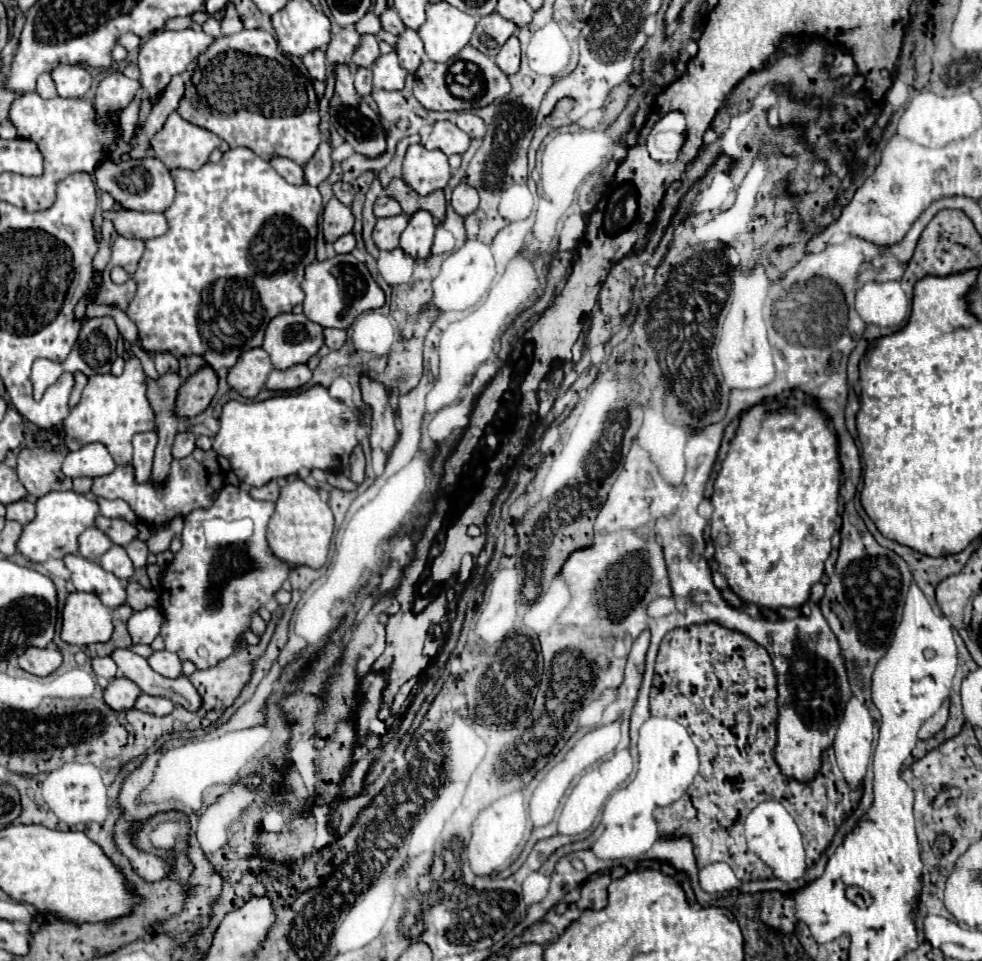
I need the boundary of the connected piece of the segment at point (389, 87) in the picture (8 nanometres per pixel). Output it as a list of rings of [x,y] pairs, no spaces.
[[[388,53],[388,55],[380,55],[380,59],[372,65],[372,73],[374,73],[374,85],[386,91],[400,91],[404,89],[404,79],[406,79],[406,71],[398,65],[398,57],[396,53]]]

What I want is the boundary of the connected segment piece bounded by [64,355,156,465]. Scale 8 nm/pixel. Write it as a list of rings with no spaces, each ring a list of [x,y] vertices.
[[[132,355],[126,361],[124,373],[120,377],[106,373],[88,379],[80,403],[70,411],[70,415],[64,421],[64,441],[70,451],[78,451],[86,443],[98,441],[106,445],[108,453],[116,463],[126,465],[132,461],[132,437],[154,429],[154,411],[146,397],[146,375],[140,359]]]

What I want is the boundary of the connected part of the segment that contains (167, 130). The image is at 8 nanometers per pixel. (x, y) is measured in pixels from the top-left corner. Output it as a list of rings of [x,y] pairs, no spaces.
[[[172,113],[162,131],[152,139],[154,157],[160,159],[168,169],[190,169],[198,171],[208,163],[210,153],[220,147],[222,139],[212,131],[196,127],[184,121],[178,113]]]

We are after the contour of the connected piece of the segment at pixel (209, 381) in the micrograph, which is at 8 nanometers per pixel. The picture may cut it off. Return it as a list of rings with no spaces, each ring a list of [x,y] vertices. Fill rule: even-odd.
[[[202,367],[198,373],[186,379],[184,385],[180,387],[174,413],[186,419],[196,417],[210,405],[216,389],[218,389],[216,373],[212,371],[212,367]]]

